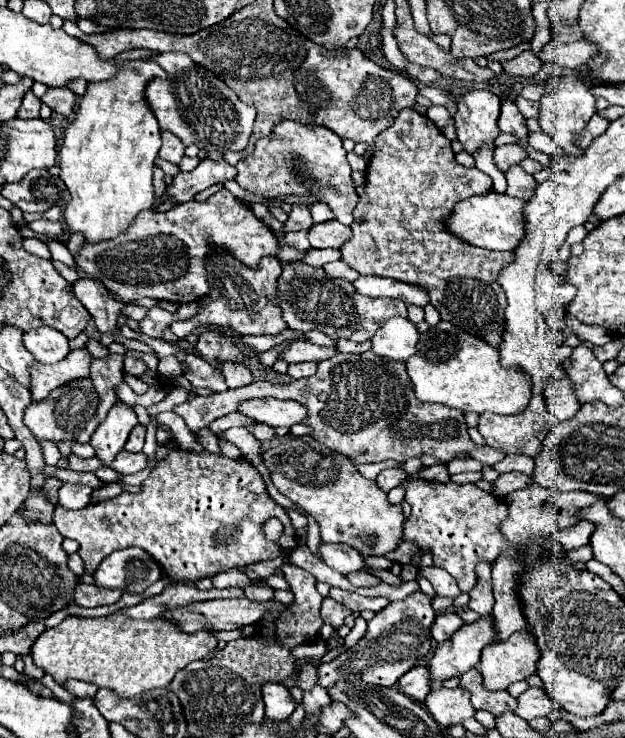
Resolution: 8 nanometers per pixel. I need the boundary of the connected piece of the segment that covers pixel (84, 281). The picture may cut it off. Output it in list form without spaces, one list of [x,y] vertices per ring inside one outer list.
[[[79,278],[73,284],[73,294],[87,308],[87,312],[93,316],[95,326],[101,334],[113,334],[115,342],[123,344],[125,348],[155,354],[144,342],[129,340],[121,336],[121,332],[117,330],[117,318],[121,314],[123,302],[111,300],[107,294],[107,288],[101,282],[91,280],[91,278]]]

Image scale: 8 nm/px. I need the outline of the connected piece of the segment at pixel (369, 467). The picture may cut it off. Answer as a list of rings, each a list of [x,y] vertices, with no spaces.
[[[387,460],[381,463],[371,464],[358,464],[355,462],[357,470],[366,478],[375,480],[379,472],[386,468],[400,468],[403,470],[403,463],[396,463],[391,460]]]

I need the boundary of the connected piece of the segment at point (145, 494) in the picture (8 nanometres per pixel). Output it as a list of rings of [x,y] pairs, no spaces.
[[[173,450],[149,474],[141,492],[123,492],[117,498],[89,504],[81,510],[57,506],[53,524],[65,538],[79,542],[85,574],[93,574],[111,552],[139,546],[161,566],[163,578],[179,584],[277,558],[279,546],[261,534],[261,524],[273,516],[285,526],[281,548],[293,550],[297,546],[295,528],[285,510],[271,500],[255,468],[249,468],[245,460],[229,460],[207,450],[201,454]]]

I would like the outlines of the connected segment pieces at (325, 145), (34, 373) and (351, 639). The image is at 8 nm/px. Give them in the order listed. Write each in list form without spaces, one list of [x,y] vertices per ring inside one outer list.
[[[283,120],[269,136],[257,140],[253,154],[235,166],[235,182],[247,192],[263,198],[277,198],[283,194],[315,196],[319,202],[325,202],[331,208],[335,220],[341,224],[351,224],[353,208],[359,196],[355,192],[351,166],[345,154],[347,152],[341,144],[341,138],[329,128],[293,124],[289,120]]]
[[[87,348],[71,350],[65,360],[57,364],[35,364],[31,368],[31,400],[41,402],[51,390],[89,376],[91,352]]]
[[[359,616],[355,619],[354,627],[351,629],[350,633],[347,635],[347,637],[344,639],[346,641],[346,650],[349,650],[349,648],[352,648],[359,639],[362,638],[362,636],[365,634],[367,629],[367,622]]]

